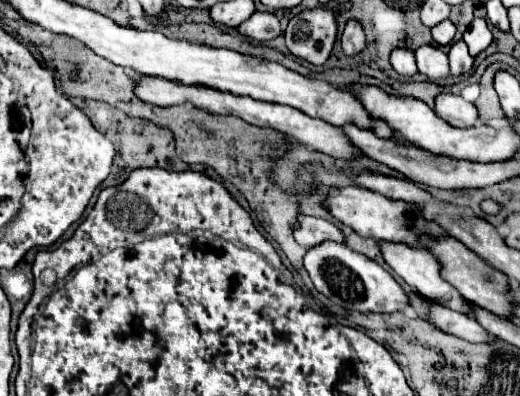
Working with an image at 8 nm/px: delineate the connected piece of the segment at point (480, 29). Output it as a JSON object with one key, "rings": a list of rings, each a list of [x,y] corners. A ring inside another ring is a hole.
{"rings":[[[476,18],[476,20],[468,26],[468,30],[464,32],[464,42],[468,44],[472,56],[478,56],[482,50],[486,50],[486,48],[490,46],[490,42],[492,42],[492,32],[488,30],[486,20]]]}

